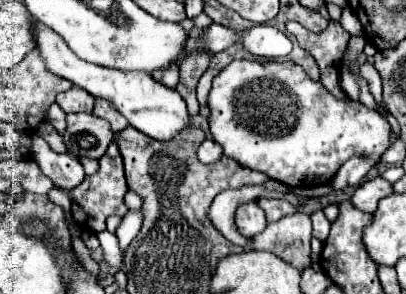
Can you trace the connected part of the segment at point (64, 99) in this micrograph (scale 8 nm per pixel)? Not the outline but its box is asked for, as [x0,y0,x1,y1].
[56,87,94,113]

